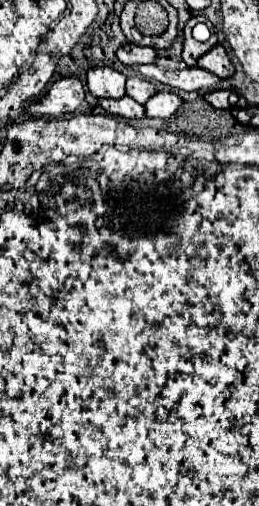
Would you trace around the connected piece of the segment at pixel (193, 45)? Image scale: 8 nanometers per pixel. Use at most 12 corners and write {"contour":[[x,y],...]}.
{"contour":[[192,26],[184,28],[182,58],[186,66],[196,66],[196,60],[216,44],[192,38]]}

